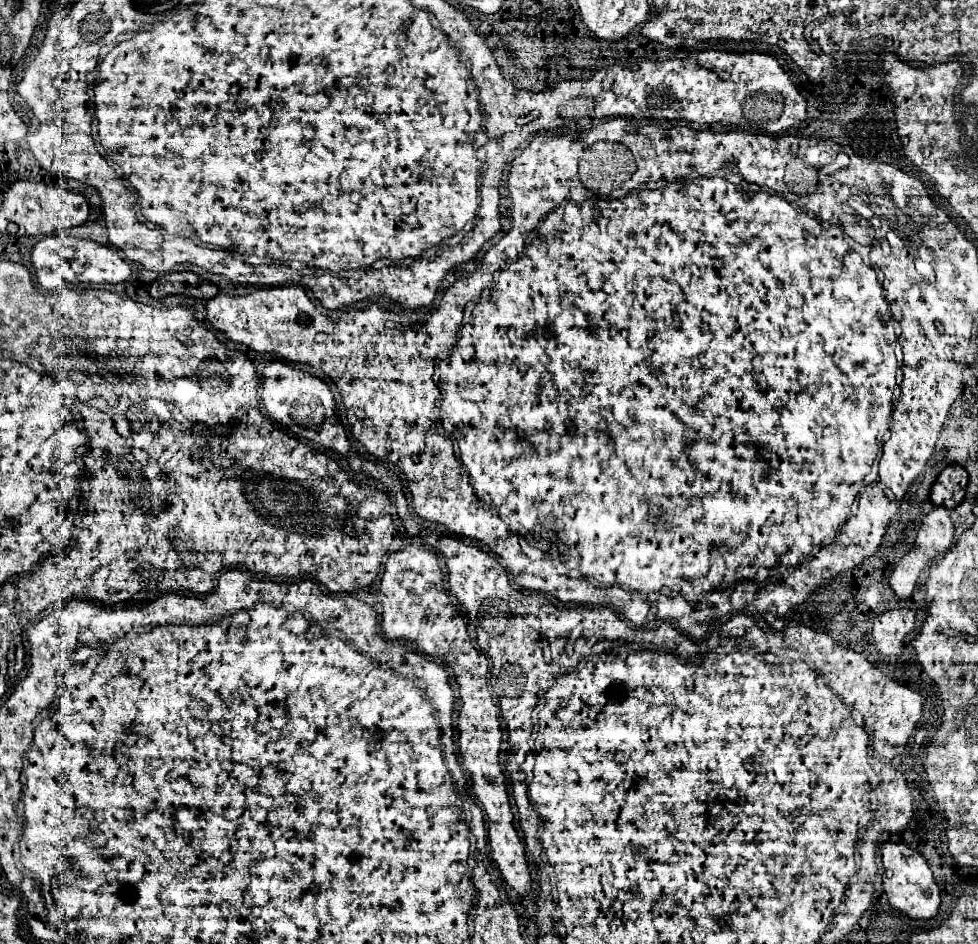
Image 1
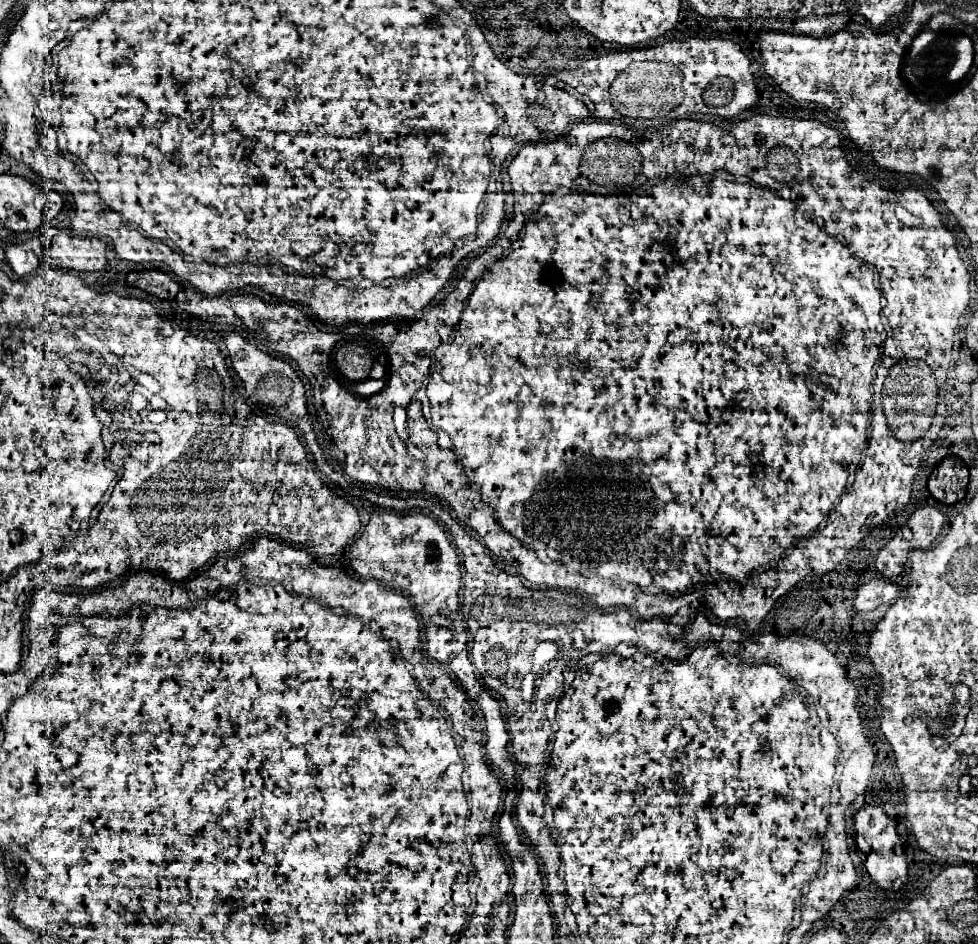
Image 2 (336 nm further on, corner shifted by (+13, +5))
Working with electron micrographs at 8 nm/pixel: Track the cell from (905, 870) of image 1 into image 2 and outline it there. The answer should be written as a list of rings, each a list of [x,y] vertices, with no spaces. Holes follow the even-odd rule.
[[[878,806],[860,808],[854,814],[854,826],[856,826],[858,836],[862,836],[868,842],[870,850],[872,850],[866,856],[866,862],[864,862],[868,874],[872,876],[872,880],[876,880],[880,888],[900,890],[908,880],[908,864],[906,864],[906,856],[904,856],[904,850],[902,850],[902,842],[896,834],[896,828],[894,828],[894,822],[890,820],[890,816]]]

